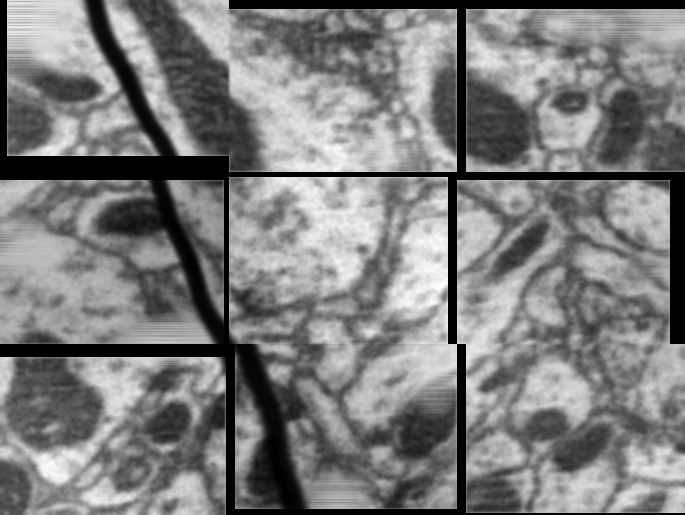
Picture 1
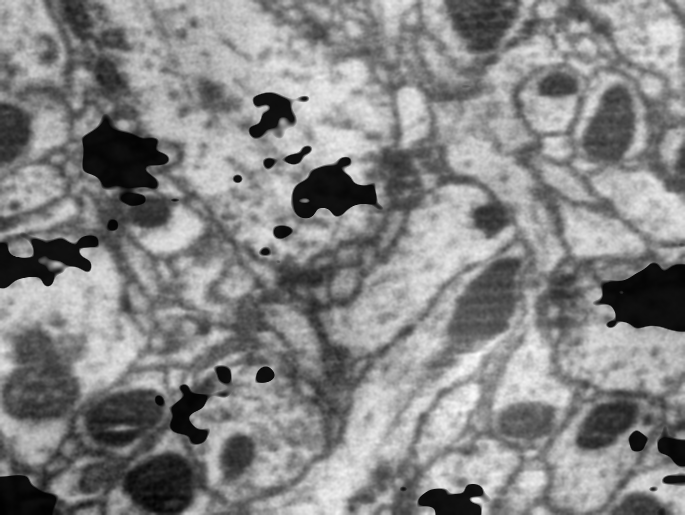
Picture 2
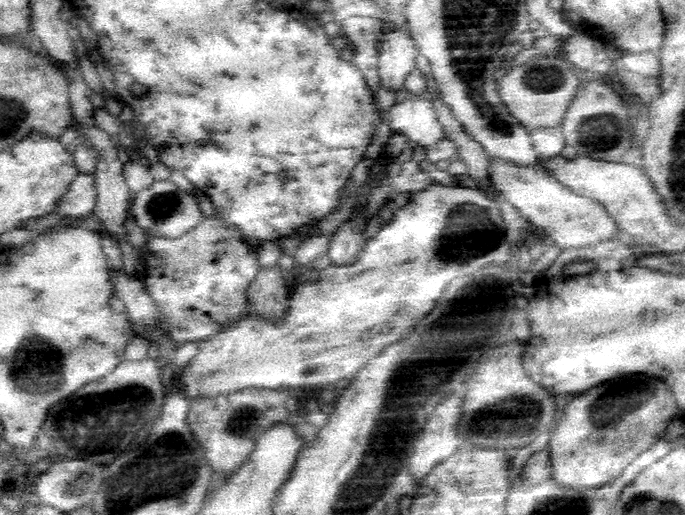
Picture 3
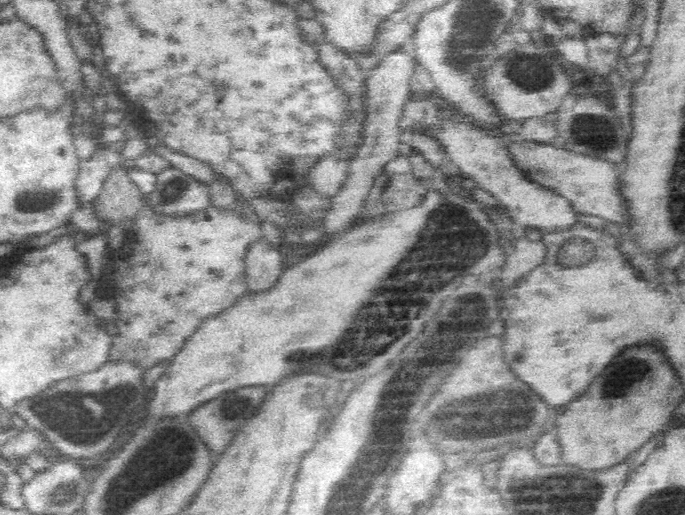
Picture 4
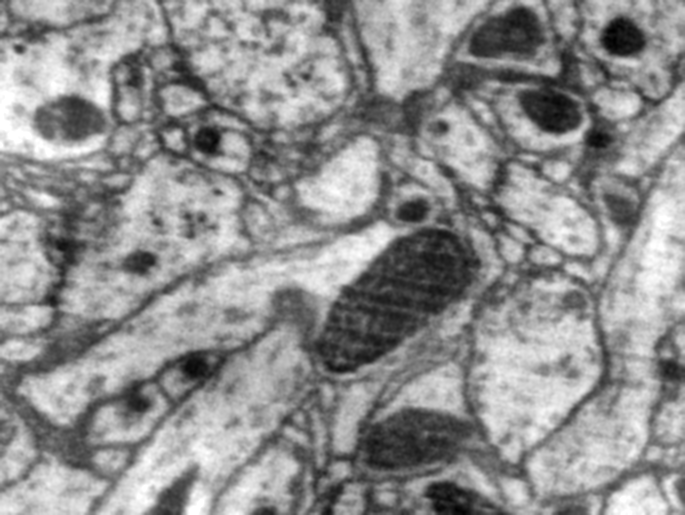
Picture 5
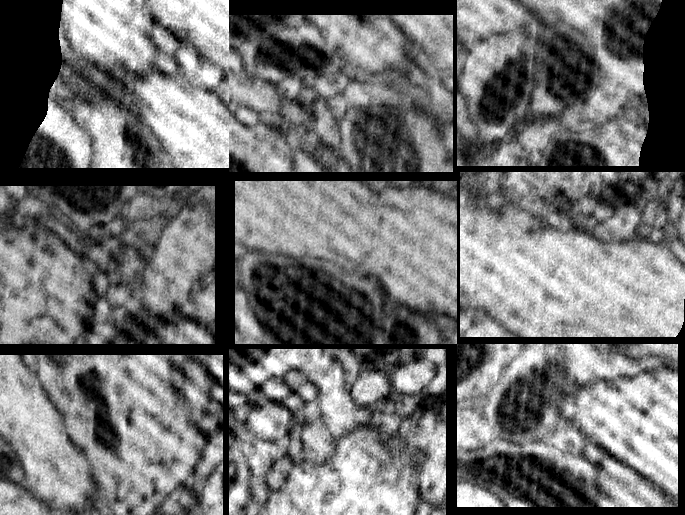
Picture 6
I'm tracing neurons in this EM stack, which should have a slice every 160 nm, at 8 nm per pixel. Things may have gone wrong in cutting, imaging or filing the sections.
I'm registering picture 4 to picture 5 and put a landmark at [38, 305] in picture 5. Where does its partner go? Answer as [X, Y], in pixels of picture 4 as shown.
[57, 374]

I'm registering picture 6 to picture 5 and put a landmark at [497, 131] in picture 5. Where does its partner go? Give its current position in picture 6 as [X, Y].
[466, 58]

